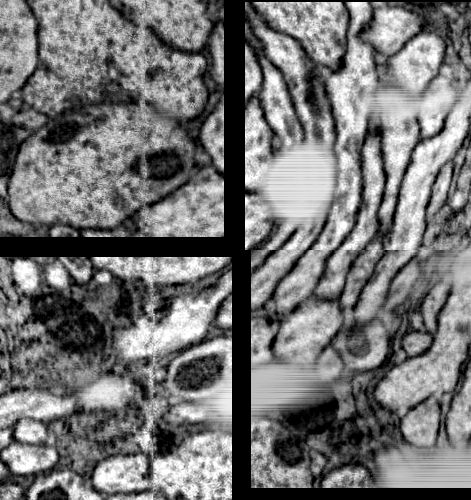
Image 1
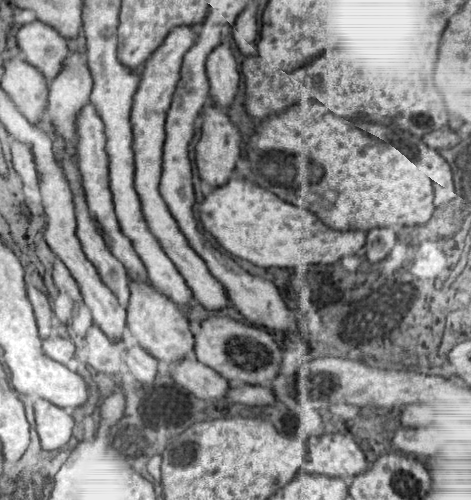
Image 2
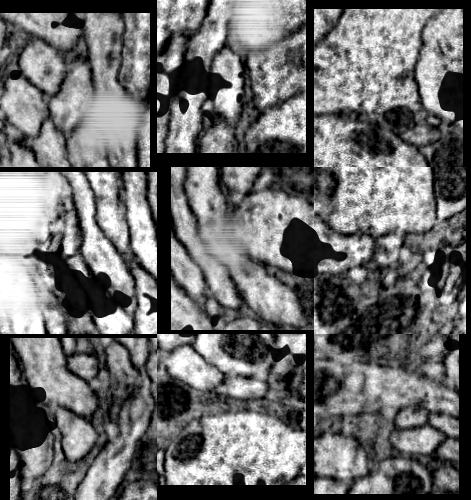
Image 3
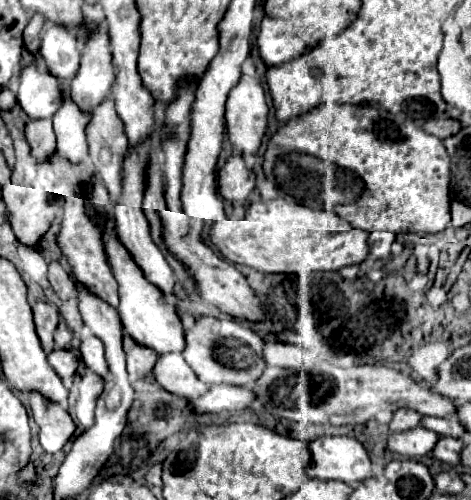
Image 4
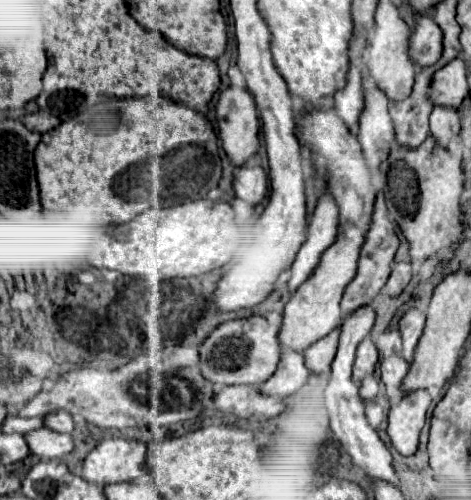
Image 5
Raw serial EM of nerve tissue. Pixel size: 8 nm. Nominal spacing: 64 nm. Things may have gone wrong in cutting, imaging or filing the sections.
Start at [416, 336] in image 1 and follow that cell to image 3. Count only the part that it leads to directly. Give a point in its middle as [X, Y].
[85, 367]

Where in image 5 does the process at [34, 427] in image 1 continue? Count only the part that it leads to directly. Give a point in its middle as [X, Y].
[62, 422]

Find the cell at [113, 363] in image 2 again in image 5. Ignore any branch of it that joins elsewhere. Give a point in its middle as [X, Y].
[366, 360]

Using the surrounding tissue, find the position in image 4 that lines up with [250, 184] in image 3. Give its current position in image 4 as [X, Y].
[249, 191]

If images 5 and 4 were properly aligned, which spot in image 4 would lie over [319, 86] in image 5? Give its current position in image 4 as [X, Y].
[164, 89]

